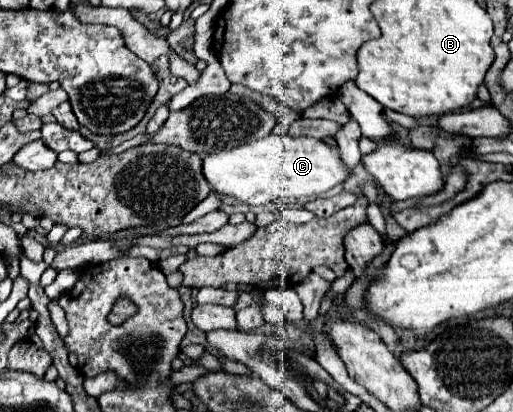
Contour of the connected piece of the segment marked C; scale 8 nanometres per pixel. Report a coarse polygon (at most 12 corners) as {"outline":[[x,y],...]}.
{"outline":[[275,133],[203,157],[213,191],[247,205],[319,197],[339,151]]}

